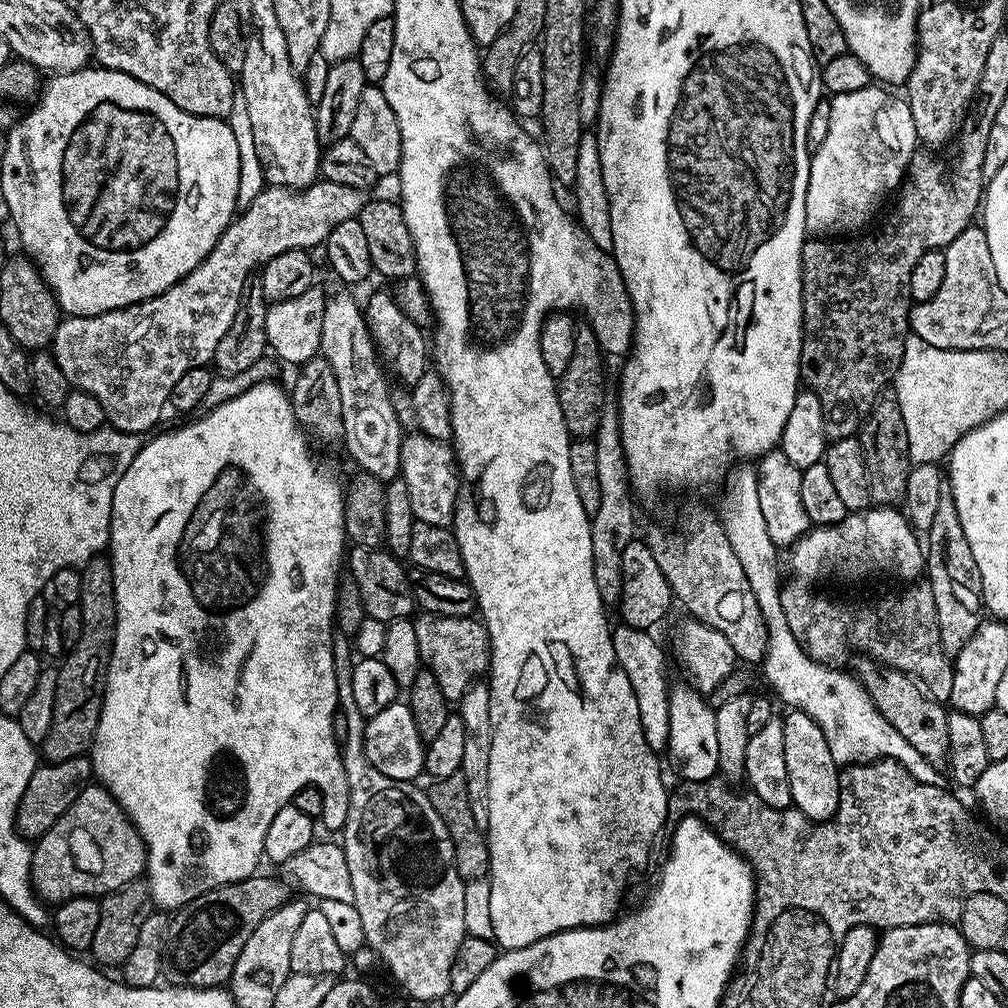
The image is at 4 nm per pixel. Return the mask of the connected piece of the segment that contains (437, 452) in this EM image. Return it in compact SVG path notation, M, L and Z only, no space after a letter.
M416 430L405 435L400 447L400 476L406 482L410 494L410 506L416 511L416 519L430 522L430 526L446 528L451 525L456 509L456 496L462 479L453 449L445 441L435 440Z

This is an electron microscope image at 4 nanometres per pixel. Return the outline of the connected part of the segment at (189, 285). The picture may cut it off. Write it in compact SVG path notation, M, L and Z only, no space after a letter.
M321 179L319 182L311 184L309 188L277 188L275 186L265 186L248 208L243 209L228 225L225 232L218 238L218 242L214 246L214 250L210 250L210 254L206 254L206 258L198 266L194 266L194 270L190 270L190 274L186 274L174 286L170 286L162 294L158 294L149 300L143 300L137 304L131 304L125 308L118 310L110 310L103 312L97 316L68 316L61 319L56 332L52 335L50 351L52 357L58 362L58 370L62 370L62 374L67 378L69 385L73 389L90 394L94 398L98 398L98 402L102 406L107 423L111 427L117 428L119 432L127 432L129 434L145 434L151 433L156 423L160 420L160 415L163 414L164 408L168 404L170 394L174 390L174 382L178 382L178 378L182 378L182 374L186 374L186 370L191 368L203 368L211 361L214 350L218 350L218 342L222 342L222 334L226 334L226 330L230 330L230 326L234 322L234 314L238 314L238 306L240 299L244 297L244 289L248 287L253 279L252 271L259 269L265 265L268 260L274 258L283 251L288 251L291 248L300 248L305 250L313 250L325 243L328 235L334 230L334 226L338 226L338 222L346 222L359 217L366 203L366 196L361 189L351 188L350 186L338 186L338 182L330 182L326 179Z

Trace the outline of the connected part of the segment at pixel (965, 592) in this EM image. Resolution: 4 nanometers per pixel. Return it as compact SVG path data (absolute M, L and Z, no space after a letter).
M948 486L942 490L942 500L938 502L934 522L926 529L926 582L934 594L934 610L942 646L949 657L954 658L966 646L966 642L974 638L986 608L982 603L982 574L978 574L974 550L970 550L970 542L962 530L962 518L958 518L958 506L952 497L951 487Z

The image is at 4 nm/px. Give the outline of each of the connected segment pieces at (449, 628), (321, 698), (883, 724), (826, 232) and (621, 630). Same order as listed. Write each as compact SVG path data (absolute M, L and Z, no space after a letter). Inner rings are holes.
M421 611L419 615L414 620L414 634L418 634L420 663L436 676L445 698L449 702L458 702L478 678L489 671L492 643L488 628L472 616L439 616L426 611Z
M256 382L244 389L243 392L229 398L222 406L211 409L201 420L188 424L185 428L176 428L173 432L164 432L161 436L153 435L152 441L141 443L140 452L130 462L126 474L122 474L118 486L114 486L114 502L112 503L112 525L110 526L110 538L108 548L114 574L114 598L116 599L116 633L114 634L114 646L108 663L108 673L104 683L104 701L102 702L102 714L98 718L98 730L92 739L90 759L92 762L92 774L101 788L113 796L124 808L125 814L132 819L132 824L140 831L140 837L144 840L144 848L148 852L146 865L146 883L152 891L152 902L160 910L179 910L189 904L194 898L198 898L204 892L214 890L223 884L233 884L239 880L247 880L248 877L257 875L259 864L262 864L264 843L266 842L266 830L270 821L282 806L292 802L303 788L316 788L324 799L324 810L327 819L332 819L336 830L343 829L348 817L348 801L350 800L350 782L346 782L346 770L341 745L338 743L338 728L332 723L337 723L335 716L336 703L340 700L340 684L336 681L336 660L332 657L332 632L334 636L334 621L336 619L336 588L340 584L342 569L346 564L346 537L344 534L344 495L346 488L343 483L336 481L336 476L324 464L319 464L312 457L308 449L309 437L306 435L300 423L296 421L296 415L292 409L292 402L287 391L284 392L273 382Z
M748 462L741 463L723 484L724 493L720 496L720 508L718 507L719 520L725 528L730 546L734 548L735 557L742 562L743 573L750 582L750 590L758 600L758 608L762 612L765 626L768 627L768 651L764 655L762 668L769 686L776 691L775 699L780 699L782 703L788 704L787 707L814 718L814 722L821 727L831 757L838 766L875 762L879 759L894 760L903 765L918 782L942 786L943 773L926 761L894 726L886 722L855 675L851 671L839 672L839 667L820 664L810 658L794 630L790 630L790 622L786 622L780 597L782 579L780 580L780 572L776 569L778 549L774 542L770 542L766 521L762 519L762 510L758 506L755 467Z
M869 86L862 90L854 90L854 94L838 94L832 96L830 100L830 127L826 129L826 138L822 141L822 146L811 153L812 161L810 162L810 178L806 186L806 226L808 232L816 238L832 238L837 234L852 234L855 228L860 228L876 212L876 207L899 189L904 183L904 177L908 174L908 166L912 162L913 156L918 152L918 141L916 131L914 130L914 118L910 118L910 106L907 99L900 98L895 100L891 96L889 89L884 86Z
M625 624L616 626L612 631L615 660L622 666L626 678L638 705L639 721L642 724L643 737L652 751L663 751L669 740L669 694L670 683L666 678L664 652L654 635L647 629L630 627ZM619 626L619 627L618 627Z

